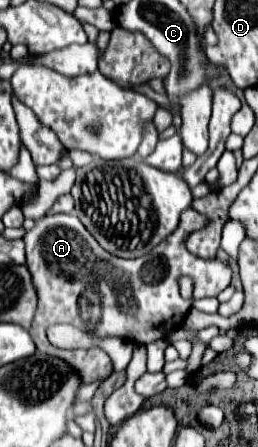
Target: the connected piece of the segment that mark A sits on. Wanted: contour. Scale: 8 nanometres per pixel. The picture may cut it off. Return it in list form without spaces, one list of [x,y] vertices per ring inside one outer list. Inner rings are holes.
[[[188,208],[174,234],[164,238],[152,252],[136,260],[122,260],[106,252],[74,214],[46,214],[36,220],[34,228],[24,234],[26,264],[34,276],[34,286],[38,288],[38,312],[34,328],[30,328],[36,348],[74,364],[82,382],[88,384],[112,374],[110,356],[98,348],[58,350],[46,338],[48,326],[66,322],[98,336],[124,336],[136,344],[150,344],[166,338],[170,330],[182,324],[193,300],[217,297],[230,284],[232,272],[228,264],[218,258],[202,260],[188,252],[186,236],[194,232],[194,228],[202,228],[202,216]],[[184,274],[194,278],[192,298],[188,300],[178,292],[178,276]]]

